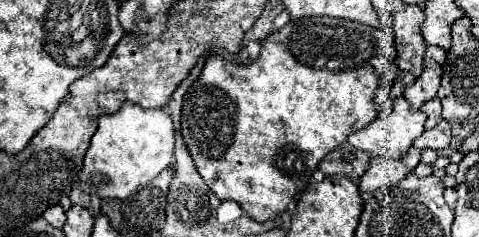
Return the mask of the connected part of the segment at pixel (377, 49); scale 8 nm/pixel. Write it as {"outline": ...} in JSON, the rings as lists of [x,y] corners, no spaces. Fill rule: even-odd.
{"outline":[[[304,17],[304,19],[290,21],[282,29],[270,33],[262,41],[262,45],[264,47],[262,47],[260,59],[252,61],[250,65],[236,65],[236,63],[224,59],[222,55],[208,55],[200,77],[188,89],[188,93],[184,95],[184,103],[182,103],[182,137],[186,141],[186,147],[190,151],[190,157],[196,165],[200,177],[206,181],[206,185],[214,191],[214,195],[220,201],[236,201],[254,221],[268,221],[268,219],[280,215],[282,211],[286,211],[294,193],[298,189],[304,189],[308,185],[308,181],[312,179],[312,171],[316,169],[320,159],[324,155],[328,155],[334,147],[342,145],[352,131],[356,131],[360,127],[366,127],[376,117],[378,105],[374,103],[374,93],[376,93],[376,87],[378,87],[378,79],[390,69],[388,61],[392,59],[392,63],[394,63],[394,59],[396,59],[396,47],[394,47],[392,31],[368,27],[368,25],[362,25],[362,23],[356,23],[356,21],[334,19],[334,17]]]}

